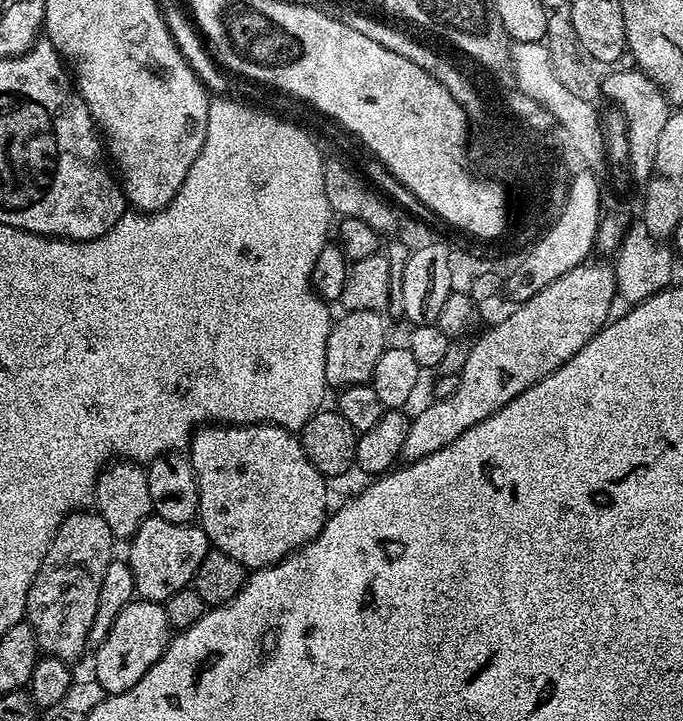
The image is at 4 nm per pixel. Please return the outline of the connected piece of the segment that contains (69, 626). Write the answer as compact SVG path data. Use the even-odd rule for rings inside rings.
M94 510L70 512L54 534L26 602L26 623L34 630L36 647L43 655L75 662L86 652L90 626L94 626L94 614L98 614L98 590L102 590L106 566L114 558L112 544L112 531Z

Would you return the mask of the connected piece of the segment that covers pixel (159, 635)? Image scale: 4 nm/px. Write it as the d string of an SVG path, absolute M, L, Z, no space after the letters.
M133 599L114 618L114 626L110 626L110 634L106 642L102 642L100 648L95 649L96 656L96 679L102 686L105 694L122 694L162 658L162 654L168 648L170 629L168 619L164 613L163 603L155 600Z

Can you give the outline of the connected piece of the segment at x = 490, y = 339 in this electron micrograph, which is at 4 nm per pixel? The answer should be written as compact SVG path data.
M592 263L579 264L574 270L562 274L558 282L550 282L546 290L538 290L534 298L513 307L513 312L505 320L498 321L489 332L482 333L476 342L474 341L466 366L463 366L460 372L457 389L449 397L433 399L429 408L424 408L416 417L411 417L402 453L405 461L419 460L420 457L434 454L434 450L442 450L442 446L454 442L454 438L470 430L470 426L482 422L490 414L509 404L518 394L522 394L550 373L557 372L566 362L570 362L570 358L574 358L574 354L578 354L578 350L582 350L582 346L590 342L590 338L594 338L597 332L609 323L613 315L612 299L615 301L618 296L616 273L611 263Z

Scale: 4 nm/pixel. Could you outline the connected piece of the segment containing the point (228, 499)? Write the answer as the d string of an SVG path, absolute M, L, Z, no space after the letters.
M213 423L211 426L201 426L192 434L190 459L192 469L196 475L196 485L198 486L198 502L200 503L199 527L204 529L204 532L208 536L208 543L215 551L222 554L230 554L230 558L234 558L234 562L238 562L246 570L269 568L271 564L276 564L279 560L285 560L291 552L298 551L302 546L309 544L314 538L318 538L322 526L329 518L329 481L317 470L314 462L310 462L310 458L306 458L306 450L302 450L299 435L293 434L289 429L279 428L273 424Z

